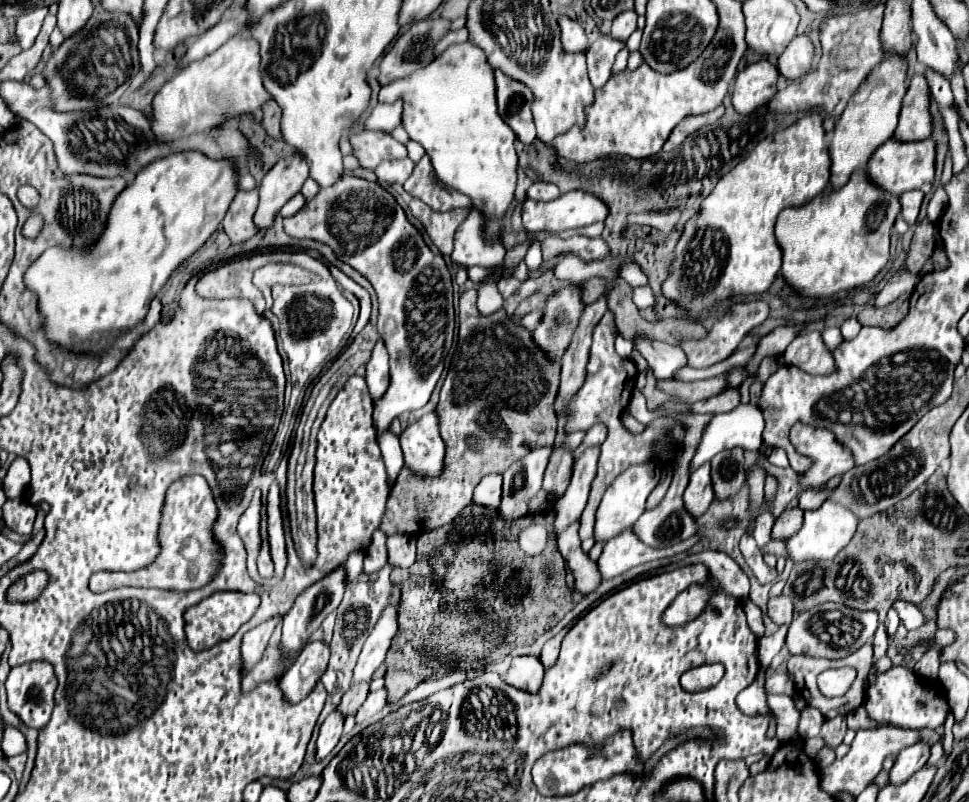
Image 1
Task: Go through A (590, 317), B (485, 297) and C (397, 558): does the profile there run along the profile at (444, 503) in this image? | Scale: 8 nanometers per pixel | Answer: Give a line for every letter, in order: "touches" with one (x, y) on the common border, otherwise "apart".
A: touches (558, 382)
B: touches (480, 310)
C: touches (403, 534)

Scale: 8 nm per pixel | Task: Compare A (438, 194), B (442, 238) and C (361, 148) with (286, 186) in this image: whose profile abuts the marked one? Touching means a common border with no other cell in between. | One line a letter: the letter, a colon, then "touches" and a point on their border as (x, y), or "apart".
A: apart
B: apart
C: apart

